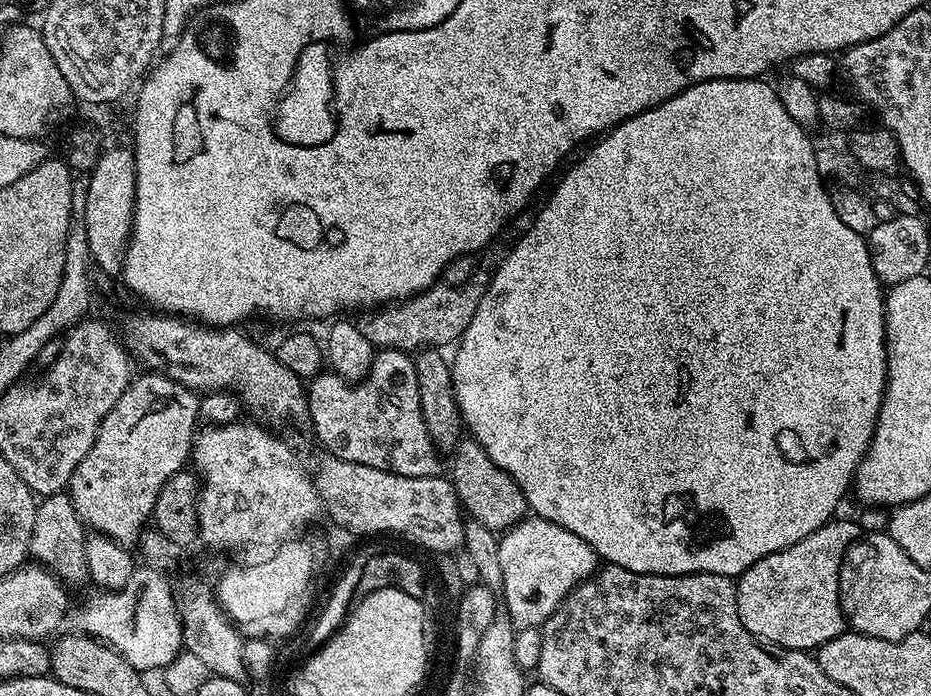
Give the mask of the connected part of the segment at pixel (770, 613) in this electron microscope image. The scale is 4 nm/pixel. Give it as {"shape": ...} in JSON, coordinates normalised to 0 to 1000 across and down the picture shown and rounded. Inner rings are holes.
{"shape":[[[902,746],[890,747],[844,790],[823,796],[789,835],[793,888],[813,920],[863,937],[879,932],[909,907],[902,875],[902,815],[911,786],[925,774],[926,760],[918,746]]]}

